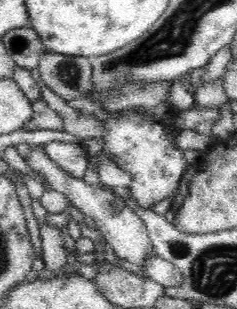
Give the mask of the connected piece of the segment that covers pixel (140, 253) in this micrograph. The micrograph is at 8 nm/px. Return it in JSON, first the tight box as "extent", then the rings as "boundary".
{"extent":[26,145,156,266],"boundary":[[[30,145],[30,155],[28,155],[26,163],[35,173],[38,173],[40,180],[50,189],[68,196],[80,216],[92,217],[97,229],[101,231],[105,241],[113,247],[118,257],[134,263],[134,265],[142,266],[146,257],[152,257],[156,253],[142,218],[124,203],[123,198],[112,194],[110,190],[92,186],[83,179],[73,178],[45,154],[43,146]]]}

